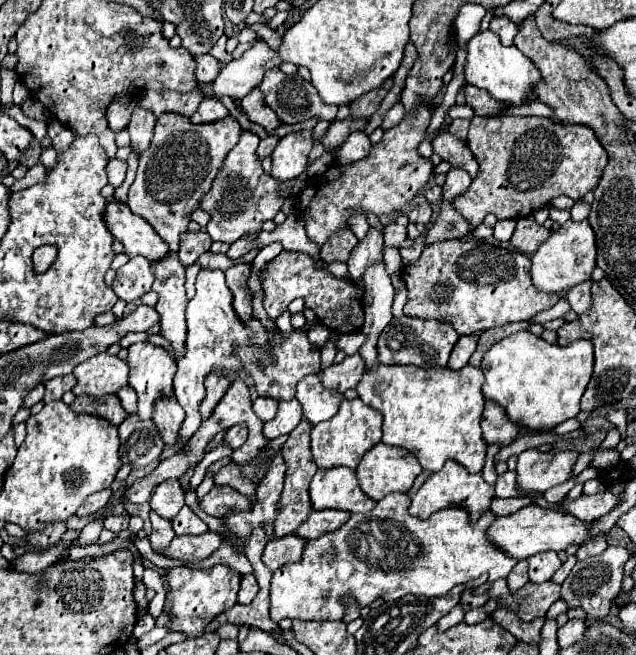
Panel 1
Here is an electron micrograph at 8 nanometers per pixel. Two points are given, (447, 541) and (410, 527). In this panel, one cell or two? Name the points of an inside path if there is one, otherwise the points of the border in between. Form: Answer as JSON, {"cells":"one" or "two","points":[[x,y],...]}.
{"cells":"one","points":[[441,534]]}

